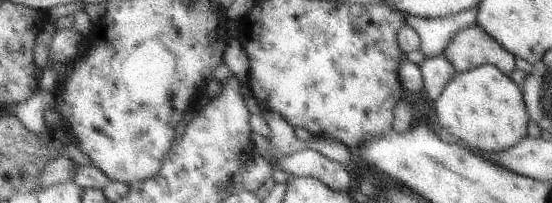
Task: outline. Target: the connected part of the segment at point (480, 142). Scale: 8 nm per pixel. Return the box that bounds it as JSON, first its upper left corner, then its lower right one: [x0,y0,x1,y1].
[435,65,530,154]

